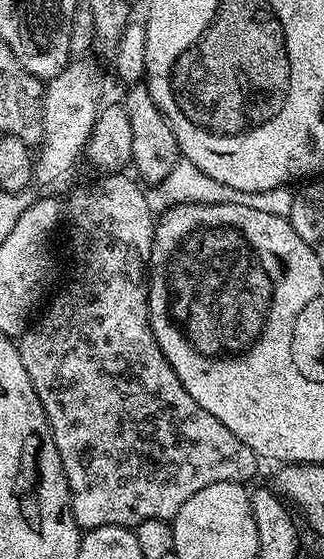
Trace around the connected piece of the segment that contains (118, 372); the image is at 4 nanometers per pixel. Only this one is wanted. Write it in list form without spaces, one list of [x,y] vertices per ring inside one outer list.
[[[105,174],[94,184],[85,184],[77,188],[69,197],[63,200],[63,224],[69,227],[69,256],[74,260],[73,269],[69,272],[69,281],[65,289],[49,304],[49,309],[41,316],[41,321],[25,329],[19,337],[17,349],[23,358],[23,366],[27,370],[27,378],[31,378],[31,386],[35,386],[35,394],[45,411],[49,429],[53,435],[55,446],[59,450],[59,458],[63,462],[63,470],[69,487],[69,501],[73,507],[73,517],[77,519],[77,526],[82,530],[98,528],[99,526],[123,526],[136,529],[139,522],[148,520],[172,521],[175,514],[179,514],[179,506],[191,498],[191,494],[199,494],[203,486],[211,486],[215,482],[235,482],[245,484],[257,472],[259,457],[219,418],[207,414],[191,394],[179,382],[173,367],[159,350],[159,342],[155,342],[155,334],[149,325],[149,289],[147,287],[147,257],[149,247],[153,241],[153,226],[155,213],[147,206],[146,189],[132,175]]]

